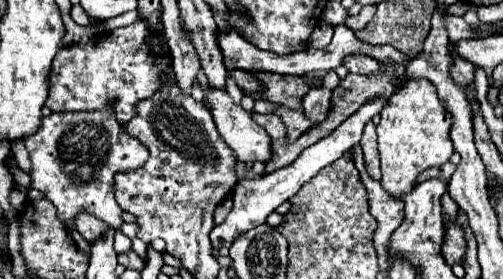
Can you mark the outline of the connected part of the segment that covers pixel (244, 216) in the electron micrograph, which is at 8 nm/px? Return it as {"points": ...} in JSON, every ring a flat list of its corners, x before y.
{"points":[[372,99,372,103,364,103,362,109,358,109,354,115,350,115,338,129,334,129,330,135,326,135,324,139,320,139,318,143,314,143,312,147,308,147,306,151,302,151,302,155,288,167,278,169,270,175,264,177,256,177,256,179,240,179,236,189,234,189,234,207,230,211,230,215,224,219,224,223,214,225,214,229,210,231,210,241,214,249,220,247,230,247,234,243,236,237,244,235,246,231,250,231,252,227,258,227,266,221,266,217,278,207,282,205,286,199,290,199,292,195,296,195,300,191,300,187,310,181,314,175,318,175,326,165,334,163,336,159,340,159,346,151,352,149,352,145,356,145,362,137,362,129,366,125,366,121,370,121,376,113,380,113,386,105,386,99]]}

